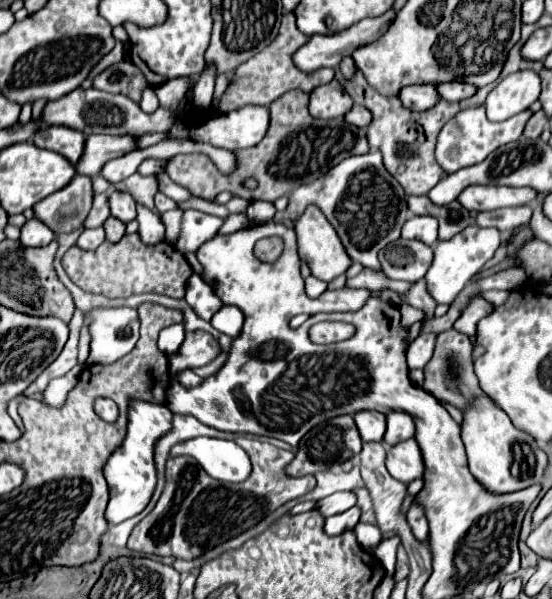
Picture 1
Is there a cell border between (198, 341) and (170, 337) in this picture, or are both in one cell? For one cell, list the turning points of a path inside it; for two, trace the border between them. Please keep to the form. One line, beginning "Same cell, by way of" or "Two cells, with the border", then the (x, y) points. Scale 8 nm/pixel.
Two cells, with the border (168, 355), (178, 352), (178, 349), (181, 347), (181, 344), (183, 344), (183, 342), (185, 341), (187, 332)

